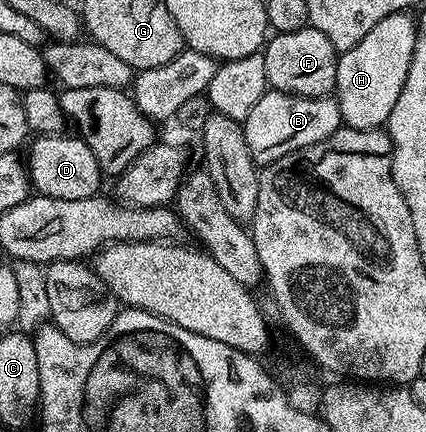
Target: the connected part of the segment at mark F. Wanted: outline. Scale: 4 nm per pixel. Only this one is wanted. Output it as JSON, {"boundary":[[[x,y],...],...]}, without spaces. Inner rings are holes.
{"boundary":[[[307,26],[271,35],[261,55],[266,83],[273,91],[288,92],[291,96],[328,96],[333,93],[339,53],[320,30]]]}

